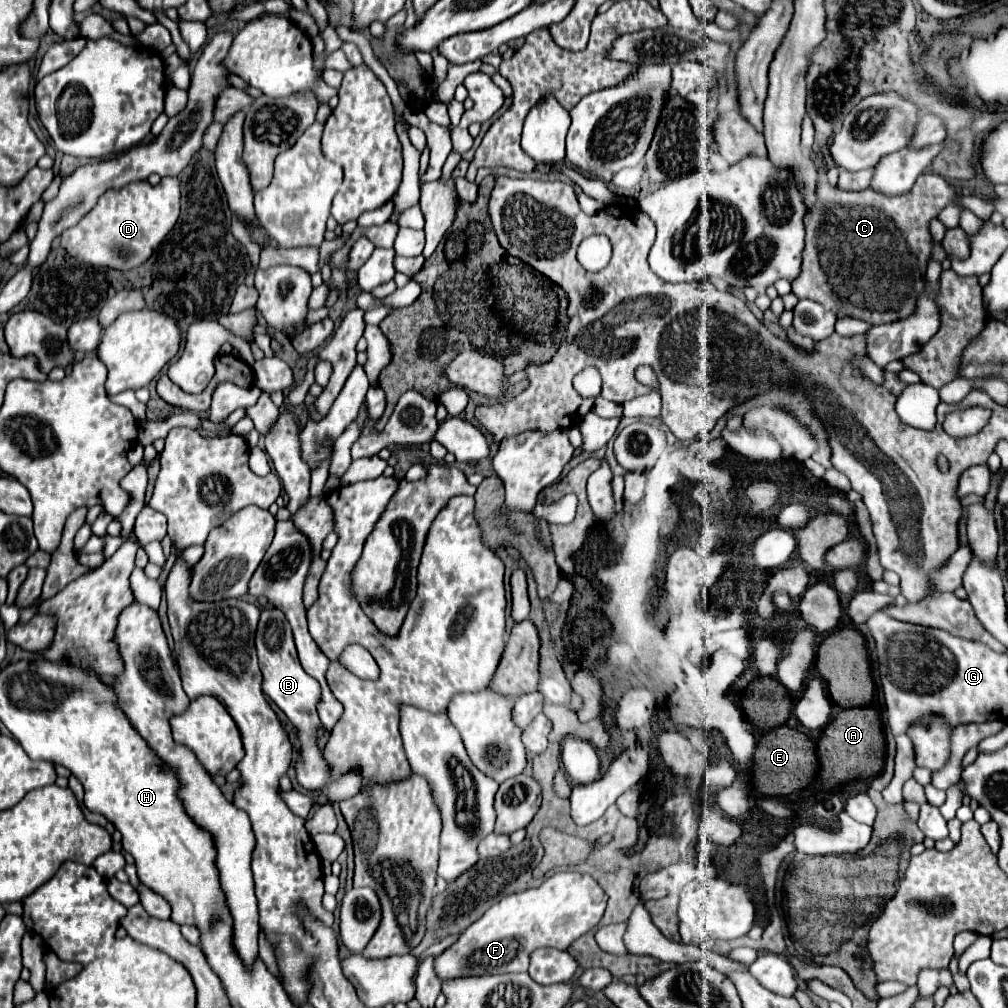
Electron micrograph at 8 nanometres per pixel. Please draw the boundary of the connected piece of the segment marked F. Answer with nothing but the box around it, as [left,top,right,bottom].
[434,873,606,981]

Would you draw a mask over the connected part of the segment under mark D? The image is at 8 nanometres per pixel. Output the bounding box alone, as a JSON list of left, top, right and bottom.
[62,177,180,269]

